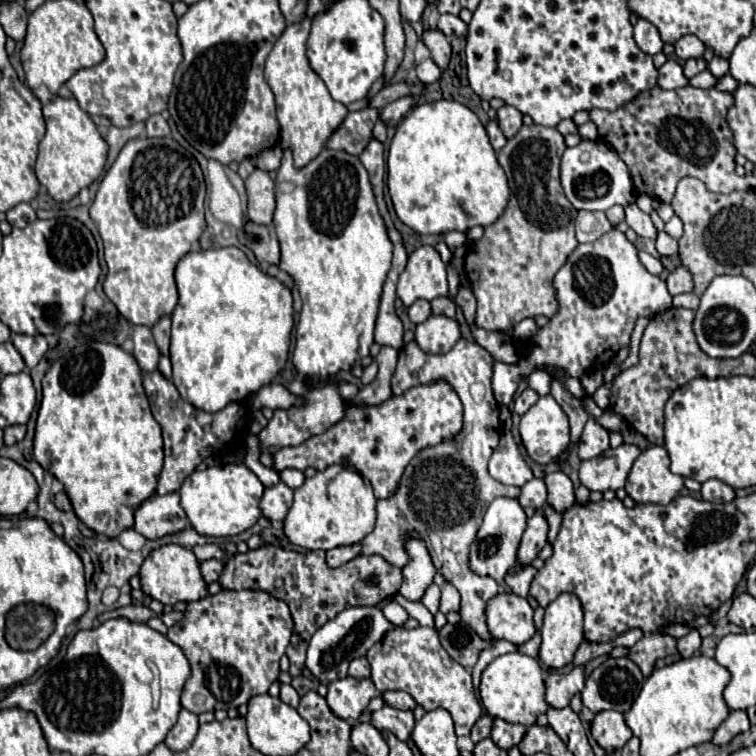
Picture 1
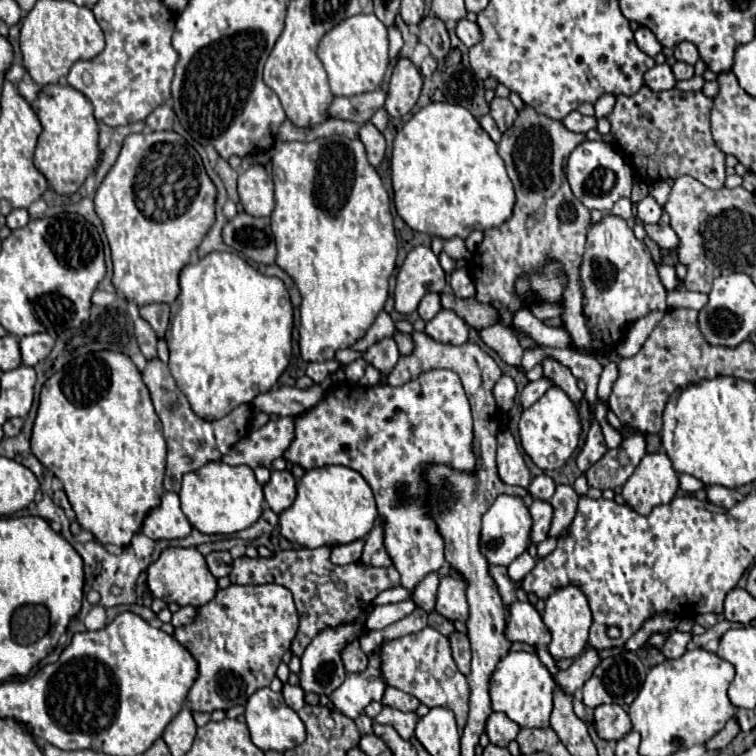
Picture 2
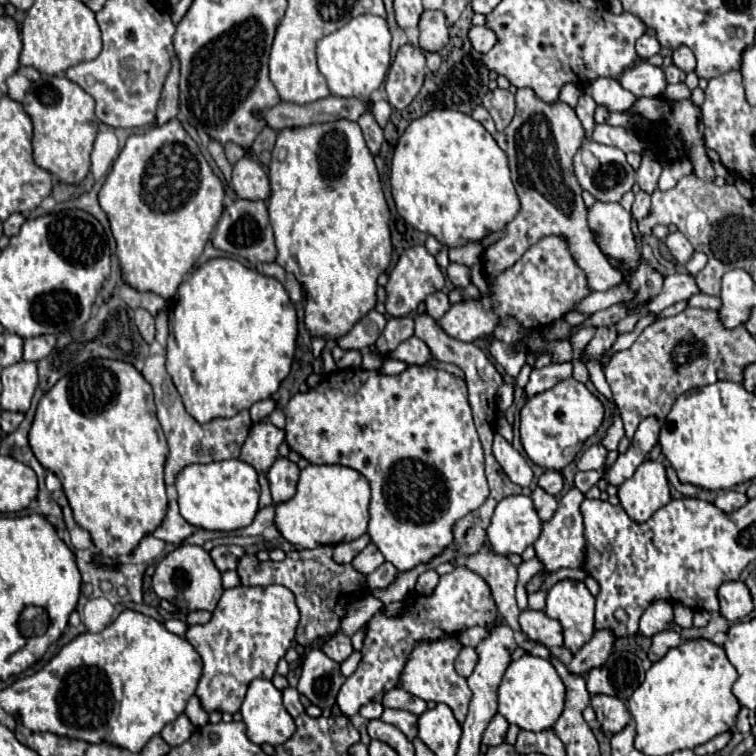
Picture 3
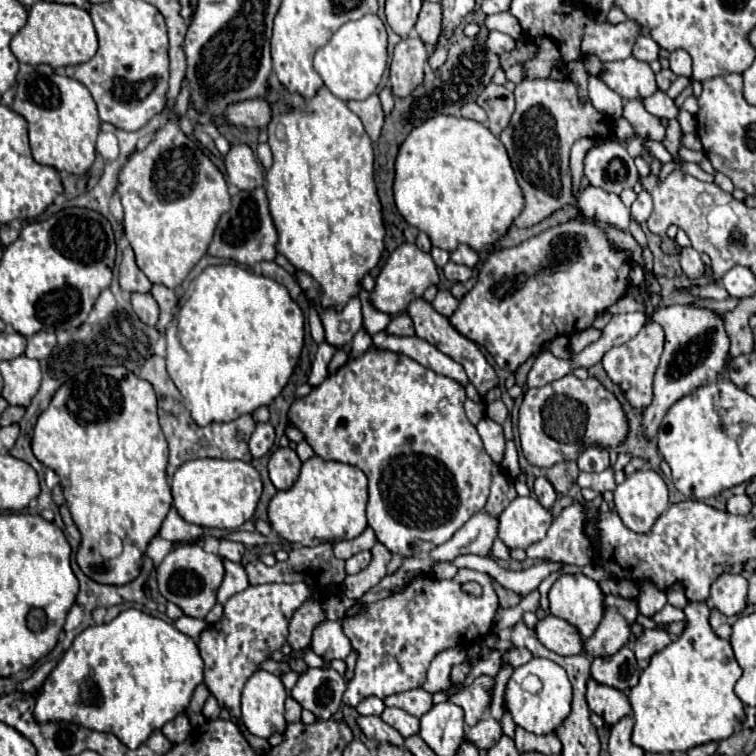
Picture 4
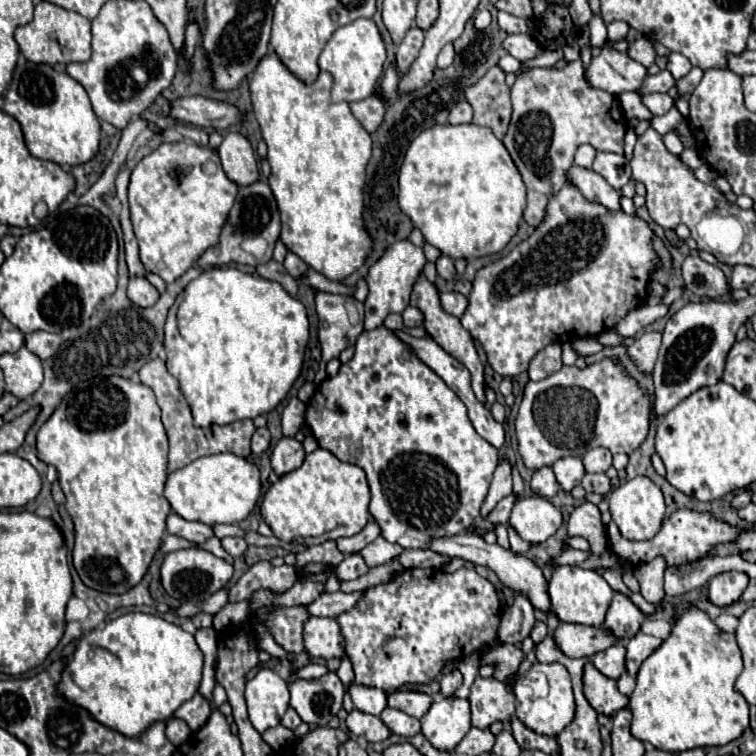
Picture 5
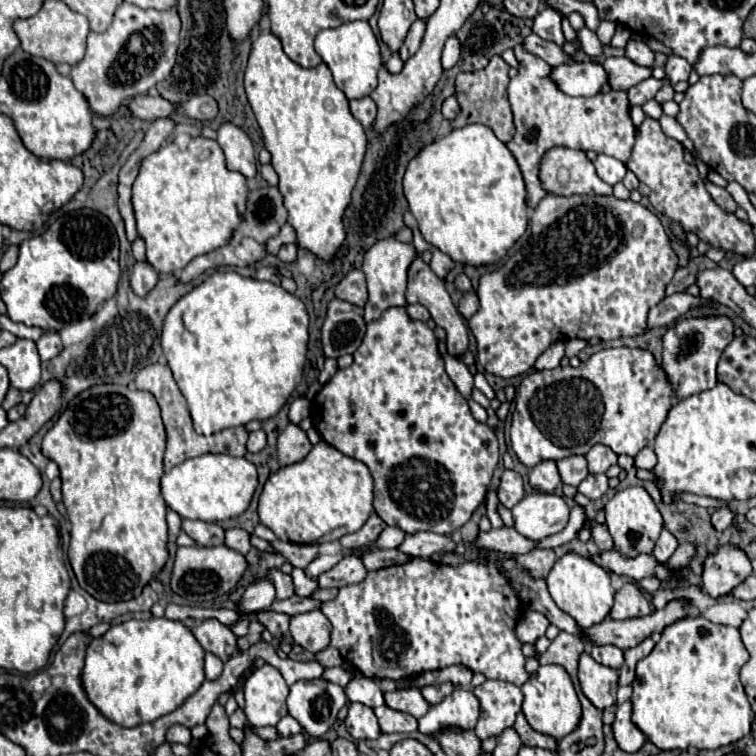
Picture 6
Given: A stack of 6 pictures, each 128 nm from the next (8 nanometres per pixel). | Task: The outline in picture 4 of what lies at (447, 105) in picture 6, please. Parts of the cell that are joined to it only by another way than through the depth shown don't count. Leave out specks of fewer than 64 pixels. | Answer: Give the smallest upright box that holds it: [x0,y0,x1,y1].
[462,102,488,124]

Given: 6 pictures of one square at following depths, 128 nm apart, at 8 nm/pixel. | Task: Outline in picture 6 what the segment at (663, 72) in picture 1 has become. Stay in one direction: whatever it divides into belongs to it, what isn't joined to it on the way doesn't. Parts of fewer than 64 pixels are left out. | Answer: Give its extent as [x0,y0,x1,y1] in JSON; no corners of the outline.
[552,22,616,96]

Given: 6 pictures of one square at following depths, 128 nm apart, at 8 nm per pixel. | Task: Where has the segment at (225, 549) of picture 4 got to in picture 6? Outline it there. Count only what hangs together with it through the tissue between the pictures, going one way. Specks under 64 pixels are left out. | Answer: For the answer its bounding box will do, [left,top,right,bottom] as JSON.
[224,528,250,554]

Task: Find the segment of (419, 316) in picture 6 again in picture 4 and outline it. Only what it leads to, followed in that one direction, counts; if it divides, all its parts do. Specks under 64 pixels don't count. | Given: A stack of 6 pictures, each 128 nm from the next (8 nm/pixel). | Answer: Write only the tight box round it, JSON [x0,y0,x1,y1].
[386,314,414,336]

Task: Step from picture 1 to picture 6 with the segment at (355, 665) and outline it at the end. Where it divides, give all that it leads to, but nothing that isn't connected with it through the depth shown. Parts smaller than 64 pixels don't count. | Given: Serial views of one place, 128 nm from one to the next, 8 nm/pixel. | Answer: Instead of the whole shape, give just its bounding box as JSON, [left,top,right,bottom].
[290,610,332,654]

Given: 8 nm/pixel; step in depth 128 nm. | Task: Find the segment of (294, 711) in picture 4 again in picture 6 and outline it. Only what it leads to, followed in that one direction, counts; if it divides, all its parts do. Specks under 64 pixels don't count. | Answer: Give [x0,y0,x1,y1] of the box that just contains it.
[276,714,302,736]

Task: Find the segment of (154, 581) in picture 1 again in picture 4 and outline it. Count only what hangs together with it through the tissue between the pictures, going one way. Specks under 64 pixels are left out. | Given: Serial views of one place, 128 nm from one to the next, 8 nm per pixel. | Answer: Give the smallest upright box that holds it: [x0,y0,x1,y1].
[156,546,224,618]

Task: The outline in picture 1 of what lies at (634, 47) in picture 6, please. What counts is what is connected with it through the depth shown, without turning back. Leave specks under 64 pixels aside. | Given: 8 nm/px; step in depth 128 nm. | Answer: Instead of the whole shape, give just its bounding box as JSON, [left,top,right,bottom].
[634,18,664,56]

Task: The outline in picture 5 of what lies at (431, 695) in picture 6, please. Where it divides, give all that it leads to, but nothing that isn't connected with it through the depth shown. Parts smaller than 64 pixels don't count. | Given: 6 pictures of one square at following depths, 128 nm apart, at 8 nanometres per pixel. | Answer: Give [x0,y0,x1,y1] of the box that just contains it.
[440,670,462,696]

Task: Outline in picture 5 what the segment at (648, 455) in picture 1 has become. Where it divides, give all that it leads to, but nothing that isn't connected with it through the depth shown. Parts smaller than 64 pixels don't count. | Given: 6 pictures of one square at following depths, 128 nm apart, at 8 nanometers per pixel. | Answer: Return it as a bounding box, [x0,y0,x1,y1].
[608,476,666,540]

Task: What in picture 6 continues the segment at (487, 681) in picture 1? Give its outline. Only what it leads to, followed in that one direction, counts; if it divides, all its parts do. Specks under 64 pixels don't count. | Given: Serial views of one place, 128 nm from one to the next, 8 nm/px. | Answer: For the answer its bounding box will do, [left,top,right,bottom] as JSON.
[524,664,580,740]

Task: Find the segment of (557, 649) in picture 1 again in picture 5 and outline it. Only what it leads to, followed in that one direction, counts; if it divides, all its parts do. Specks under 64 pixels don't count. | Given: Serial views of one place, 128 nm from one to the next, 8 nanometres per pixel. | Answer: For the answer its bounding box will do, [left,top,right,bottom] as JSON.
[548,566,614,628]

